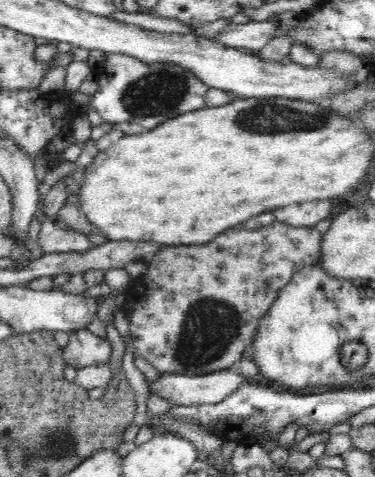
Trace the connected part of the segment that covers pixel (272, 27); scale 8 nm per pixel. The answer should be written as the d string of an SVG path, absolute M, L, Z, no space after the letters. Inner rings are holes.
M248 21L233 23L222 32L217 41L228 47L242 49L249 53L258 53L266 44L270 43L279 29L278 21Z

